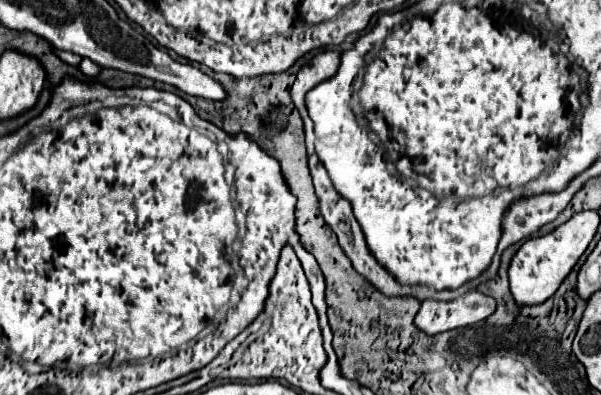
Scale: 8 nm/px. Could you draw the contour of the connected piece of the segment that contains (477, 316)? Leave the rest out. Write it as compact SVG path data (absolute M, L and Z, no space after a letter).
M472 290L450 302L424 300L420 312L416 314L414 324L422 332L436 336L436 334L452 330L452 328L476 324L476 322L488 318L494 310L496 310L494 298Z

